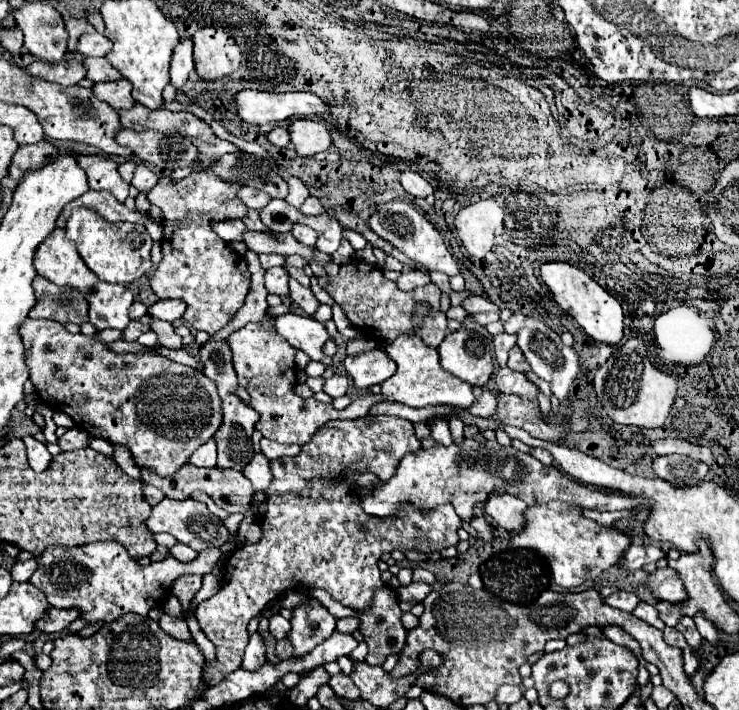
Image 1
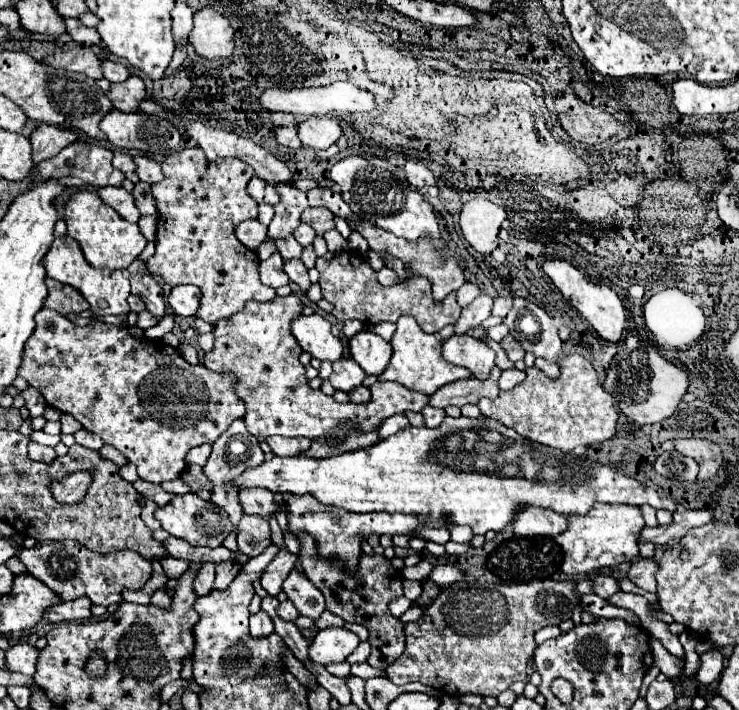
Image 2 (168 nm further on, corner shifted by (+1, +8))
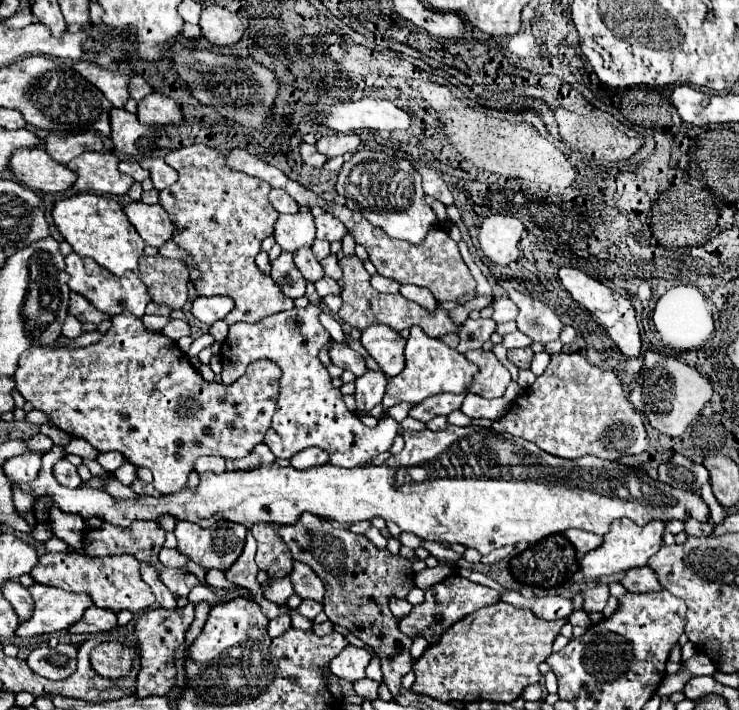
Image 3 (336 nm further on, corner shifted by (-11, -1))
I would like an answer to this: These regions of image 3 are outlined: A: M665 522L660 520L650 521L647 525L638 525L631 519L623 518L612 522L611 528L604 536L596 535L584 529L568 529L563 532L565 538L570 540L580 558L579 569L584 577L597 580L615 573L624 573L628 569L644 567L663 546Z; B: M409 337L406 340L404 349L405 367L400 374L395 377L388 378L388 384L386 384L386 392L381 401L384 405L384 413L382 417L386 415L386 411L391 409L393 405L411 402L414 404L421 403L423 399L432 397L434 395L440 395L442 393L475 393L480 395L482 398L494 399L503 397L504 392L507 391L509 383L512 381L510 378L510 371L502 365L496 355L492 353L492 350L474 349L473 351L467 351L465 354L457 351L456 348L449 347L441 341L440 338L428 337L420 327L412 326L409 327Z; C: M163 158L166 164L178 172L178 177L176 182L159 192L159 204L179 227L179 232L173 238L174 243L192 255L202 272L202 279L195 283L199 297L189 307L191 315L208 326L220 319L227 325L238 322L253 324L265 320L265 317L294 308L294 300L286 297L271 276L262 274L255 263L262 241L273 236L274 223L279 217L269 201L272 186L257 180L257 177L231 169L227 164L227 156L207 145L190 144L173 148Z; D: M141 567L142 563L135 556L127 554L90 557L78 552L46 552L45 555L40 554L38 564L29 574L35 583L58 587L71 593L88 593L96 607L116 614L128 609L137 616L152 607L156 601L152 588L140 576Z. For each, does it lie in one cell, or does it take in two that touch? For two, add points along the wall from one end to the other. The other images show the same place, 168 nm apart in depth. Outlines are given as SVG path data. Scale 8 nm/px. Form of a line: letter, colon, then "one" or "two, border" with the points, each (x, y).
A: two, border (603, 536), (599, 547), (587, 552), (580, 559)
B: two, border (465, 354), (477, 369), (466, 389), (467, 391)
C: two, border (199, 296), (227, 295), (234, 304), (223, 319)
D: one

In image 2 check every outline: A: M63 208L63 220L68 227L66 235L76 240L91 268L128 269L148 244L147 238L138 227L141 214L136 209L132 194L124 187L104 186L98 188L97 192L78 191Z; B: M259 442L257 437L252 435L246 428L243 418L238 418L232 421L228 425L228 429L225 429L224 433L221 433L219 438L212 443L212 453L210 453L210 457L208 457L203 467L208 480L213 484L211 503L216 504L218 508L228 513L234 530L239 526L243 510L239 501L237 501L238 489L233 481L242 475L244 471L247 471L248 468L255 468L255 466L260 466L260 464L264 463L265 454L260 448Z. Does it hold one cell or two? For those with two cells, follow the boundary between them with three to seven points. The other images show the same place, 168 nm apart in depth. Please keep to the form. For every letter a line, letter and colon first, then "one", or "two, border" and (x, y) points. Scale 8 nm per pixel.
A: two, border (97, 192), (96, 194), (105, 203), (125, 219), (137, 223)
B: one

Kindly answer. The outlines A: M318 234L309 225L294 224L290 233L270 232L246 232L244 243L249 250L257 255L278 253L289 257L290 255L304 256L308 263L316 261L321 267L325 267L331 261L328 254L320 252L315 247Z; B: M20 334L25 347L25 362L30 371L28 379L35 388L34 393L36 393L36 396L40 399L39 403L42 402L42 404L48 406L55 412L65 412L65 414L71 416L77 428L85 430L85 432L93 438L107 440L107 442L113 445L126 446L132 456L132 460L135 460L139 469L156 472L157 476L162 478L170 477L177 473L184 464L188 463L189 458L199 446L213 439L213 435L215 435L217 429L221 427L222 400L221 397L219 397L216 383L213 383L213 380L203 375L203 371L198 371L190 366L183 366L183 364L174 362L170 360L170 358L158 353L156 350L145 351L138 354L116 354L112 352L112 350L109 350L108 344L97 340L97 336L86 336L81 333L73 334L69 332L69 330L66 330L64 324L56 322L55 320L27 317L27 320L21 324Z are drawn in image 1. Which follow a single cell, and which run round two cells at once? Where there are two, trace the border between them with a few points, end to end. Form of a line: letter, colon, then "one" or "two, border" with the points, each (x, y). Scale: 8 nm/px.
A: two, border (290, 232), (304, 245), (313, 247)
B: one

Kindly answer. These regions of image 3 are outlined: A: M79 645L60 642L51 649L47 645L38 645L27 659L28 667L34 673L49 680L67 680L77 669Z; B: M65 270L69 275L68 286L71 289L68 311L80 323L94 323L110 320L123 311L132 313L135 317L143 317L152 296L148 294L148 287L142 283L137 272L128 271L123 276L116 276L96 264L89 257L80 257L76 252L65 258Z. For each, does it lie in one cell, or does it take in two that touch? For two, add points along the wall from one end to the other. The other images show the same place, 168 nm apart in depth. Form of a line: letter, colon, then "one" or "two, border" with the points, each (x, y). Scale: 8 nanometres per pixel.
A: one
B: two, border (71, 292), (74, 291), (81, 294), (93, 306), (106, 312), (111, 317)

